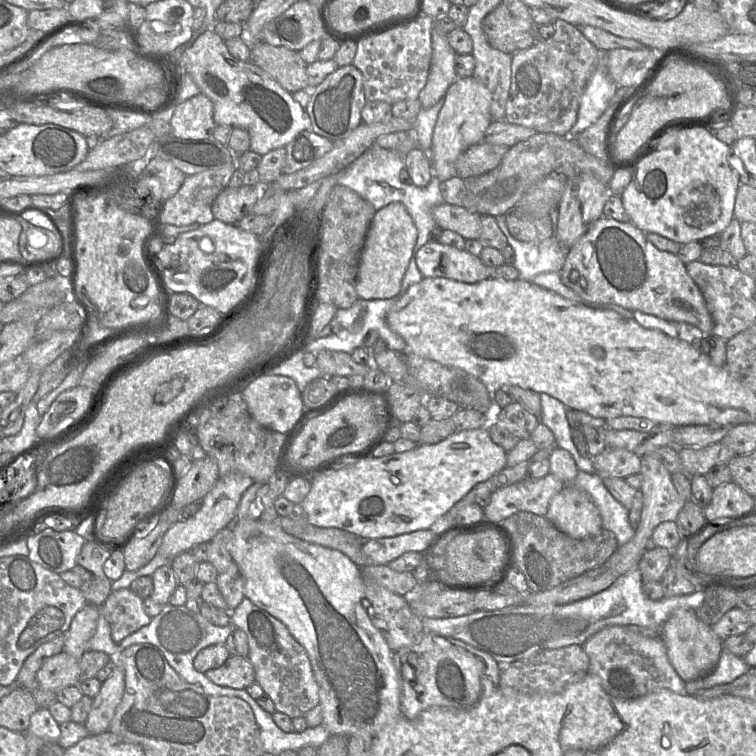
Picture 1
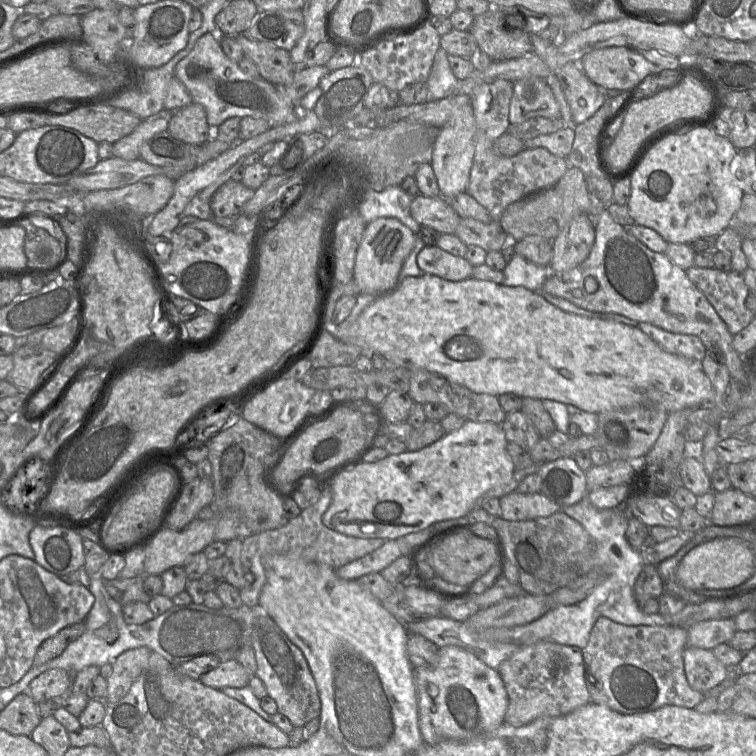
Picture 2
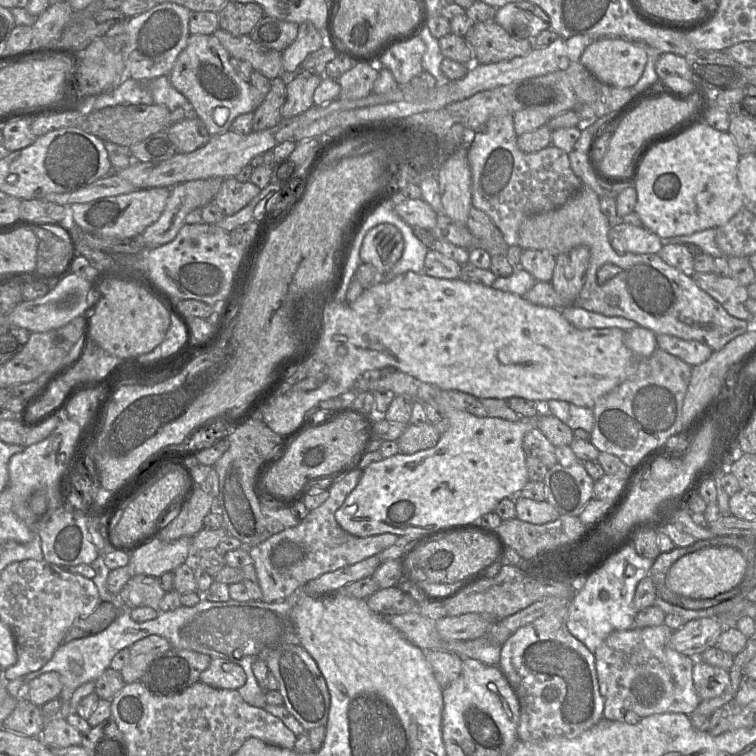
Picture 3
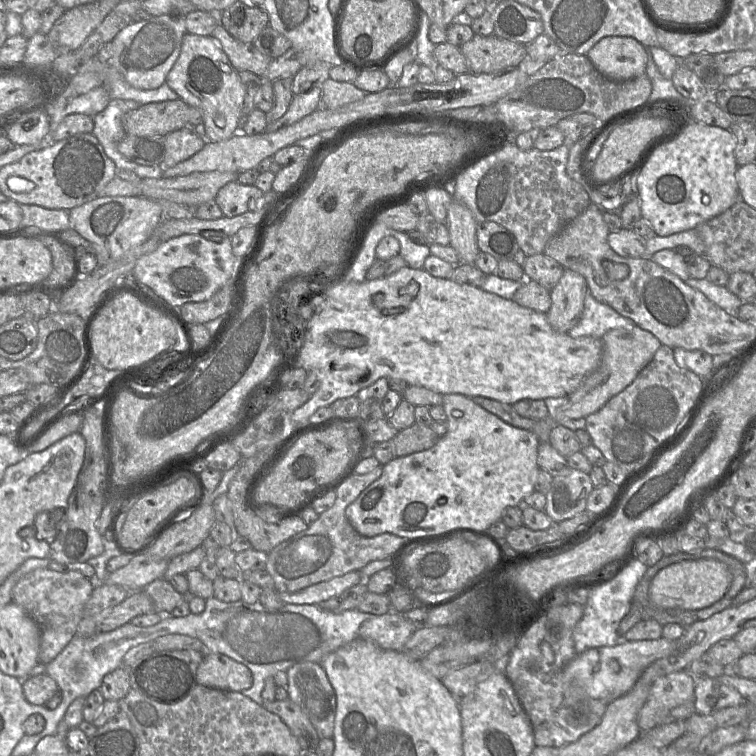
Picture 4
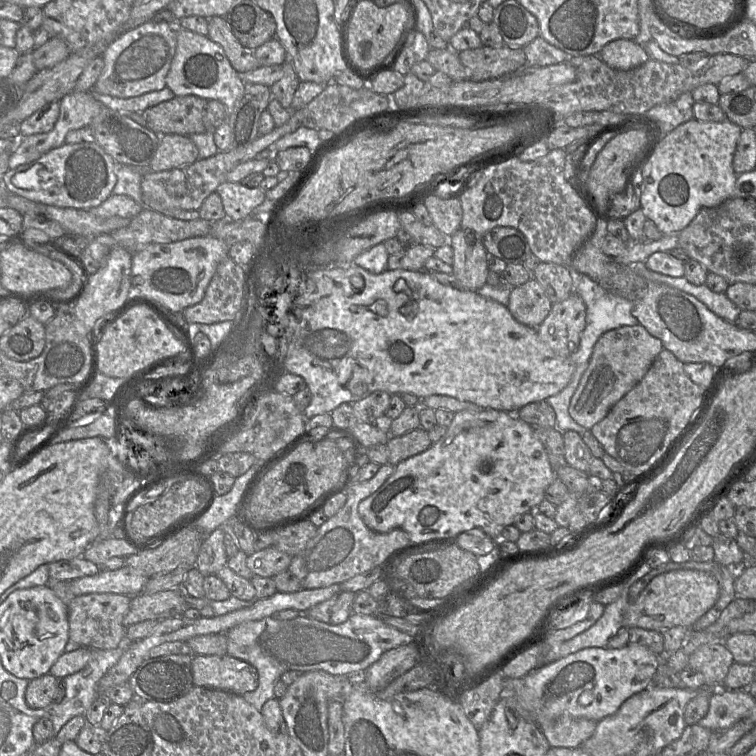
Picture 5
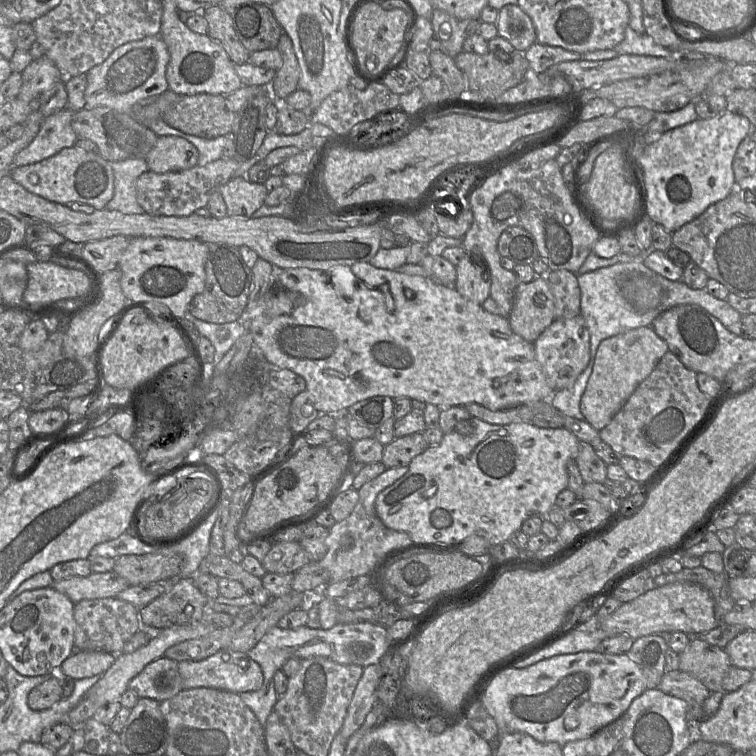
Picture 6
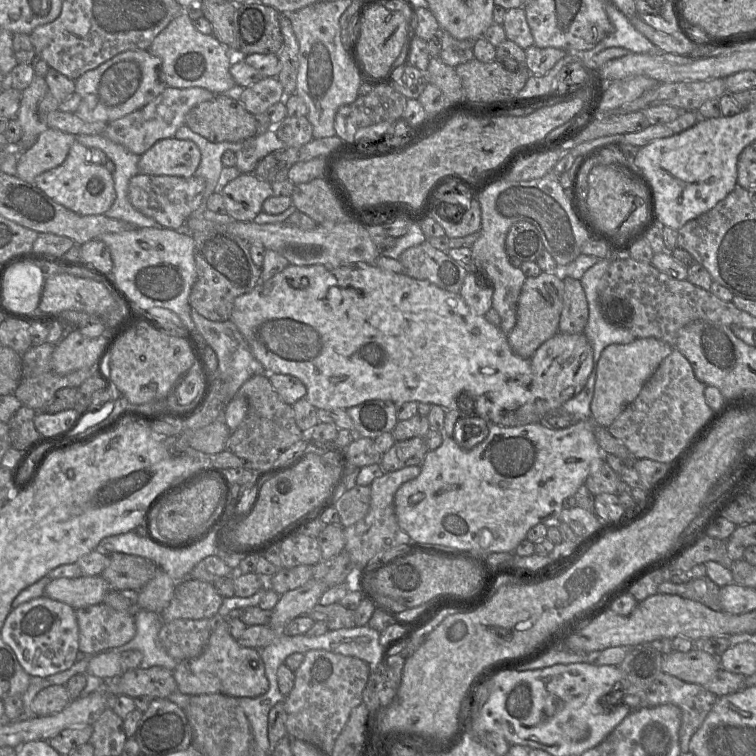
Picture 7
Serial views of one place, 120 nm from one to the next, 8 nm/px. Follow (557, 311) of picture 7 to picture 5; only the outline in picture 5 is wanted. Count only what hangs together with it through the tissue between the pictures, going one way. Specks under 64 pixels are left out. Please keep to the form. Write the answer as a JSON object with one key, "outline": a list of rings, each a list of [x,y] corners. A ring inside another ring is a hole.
{"outline":[[[531,278],[512,288],[507,308],[519,323],[538,328],[550,313],[552,305],[541,285]]]}

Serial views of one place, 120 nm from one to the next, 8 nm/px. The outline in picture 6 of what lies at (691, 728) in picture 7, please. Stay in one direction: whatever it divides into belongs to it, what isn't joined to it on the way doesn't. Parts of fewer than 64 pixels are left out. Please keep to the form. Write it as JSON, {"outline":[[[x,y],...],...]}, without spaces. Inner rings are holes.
{"outline":[[[679,669],[666,671],[657,688],[687,703],[691,725],[703,720],[703,704],[711,691],[698,678]]]}

